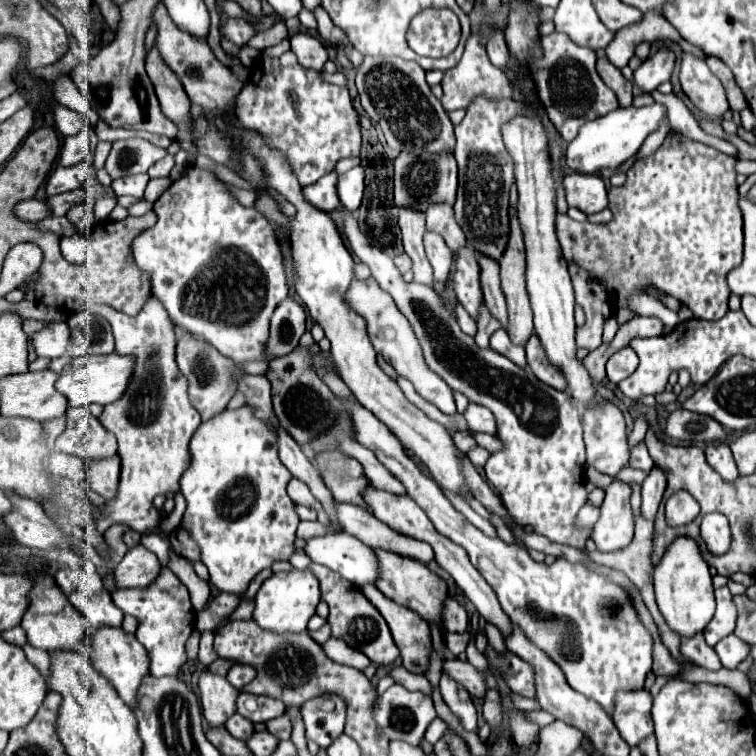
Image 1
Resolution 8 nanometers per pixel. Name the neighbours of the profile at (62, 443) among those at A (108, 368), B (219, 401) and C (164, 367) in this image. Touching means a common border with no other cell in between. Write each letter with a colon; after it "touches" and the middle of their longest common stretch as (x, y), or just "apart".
A: touches (79, 406)
B: apart
C: touches (111, 433)

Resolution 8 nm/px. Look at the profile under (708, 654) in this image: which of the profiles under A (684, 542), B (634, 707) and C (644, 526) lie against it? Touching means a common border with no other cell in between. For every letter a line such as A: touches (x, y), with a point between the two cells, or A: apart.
A: touches (692, 635)
B: apart
C: touches (679, 649)

